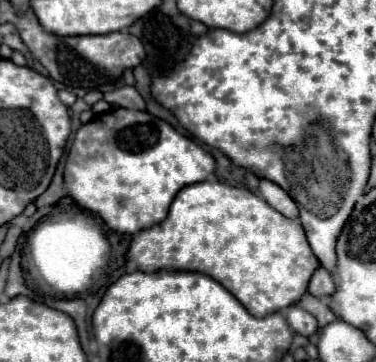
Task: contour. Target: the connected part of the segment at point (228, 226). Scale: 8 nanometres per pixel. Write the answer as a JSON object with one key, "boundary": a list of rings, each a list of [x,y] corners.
{"boundary":[[[201,181],[183,187],[175,201],[171,203],[171,217],[159,225],[139,231],[129,245],[129,259],[133,259],[141,271],[153,273],[159,269],[169,271],[199,271],[219,281],[227,291],[231,291],[241,305],[255,317],[271,315],[297,303],[305,293],[311,275],[319,269],[319,259],[311,251],[305,231],[297,219],[287,219],[279,215],[273,207],[263,203],[263,197],[227,183]]]}

